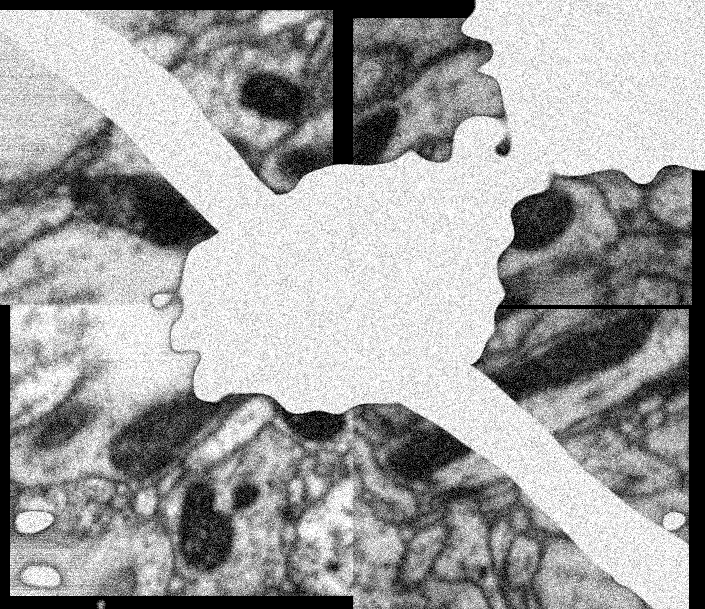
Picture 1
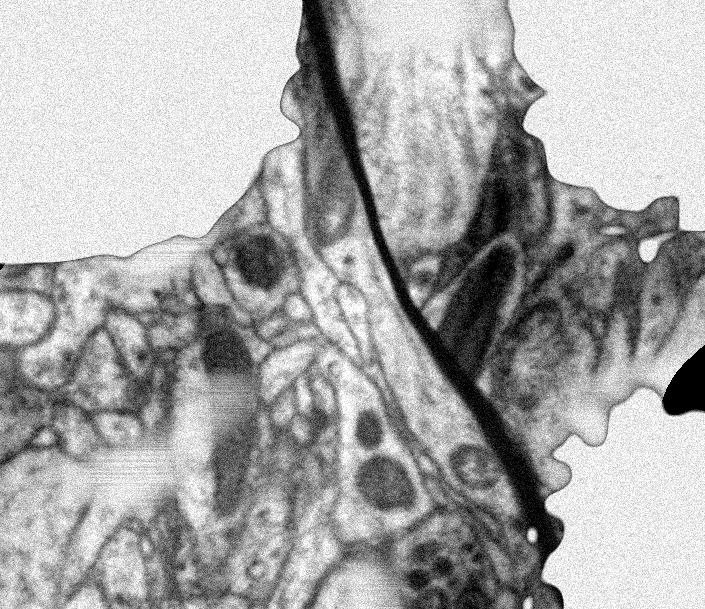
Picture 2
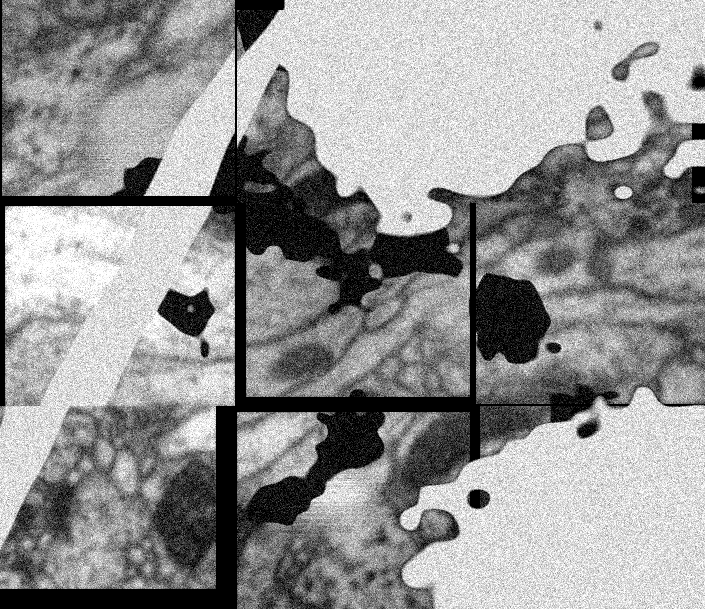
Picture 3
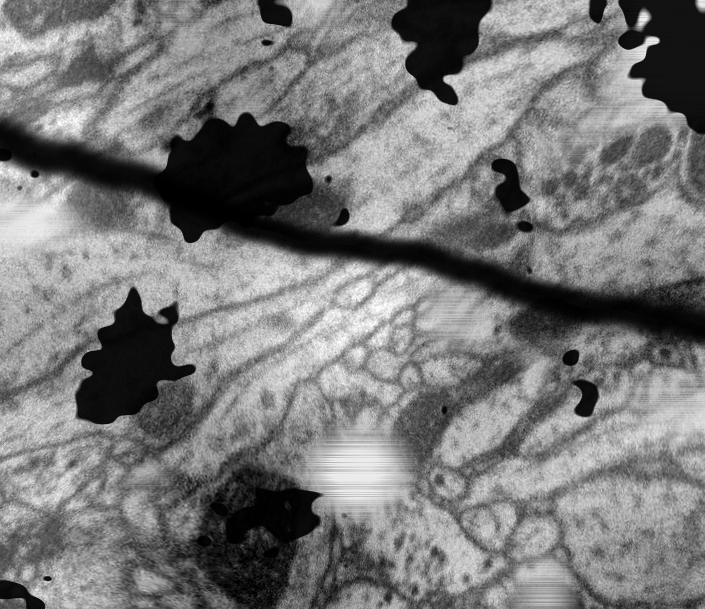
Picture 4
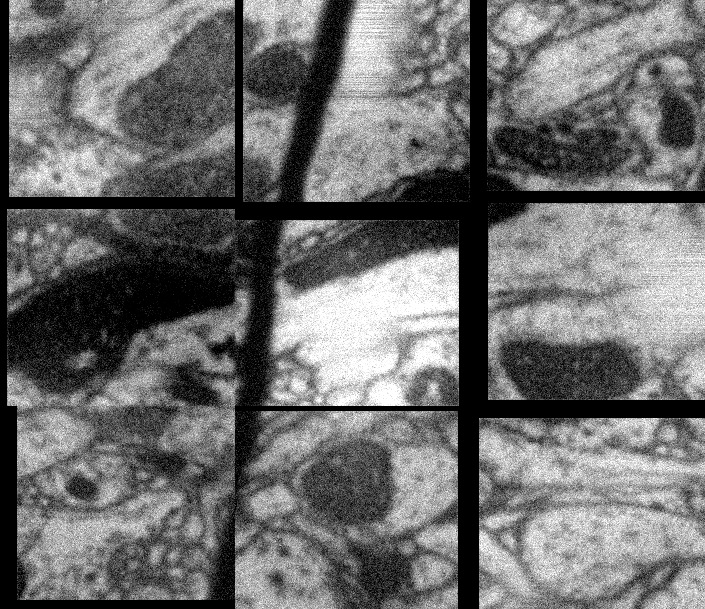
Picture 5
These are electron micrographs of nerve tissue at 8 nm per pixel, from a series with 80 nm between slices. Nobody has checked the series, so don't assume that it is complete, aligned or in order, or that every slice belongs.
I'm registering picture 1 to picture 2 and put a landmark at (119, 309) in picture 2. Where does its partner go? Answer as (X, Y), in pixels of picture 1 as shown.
(410, 563)

